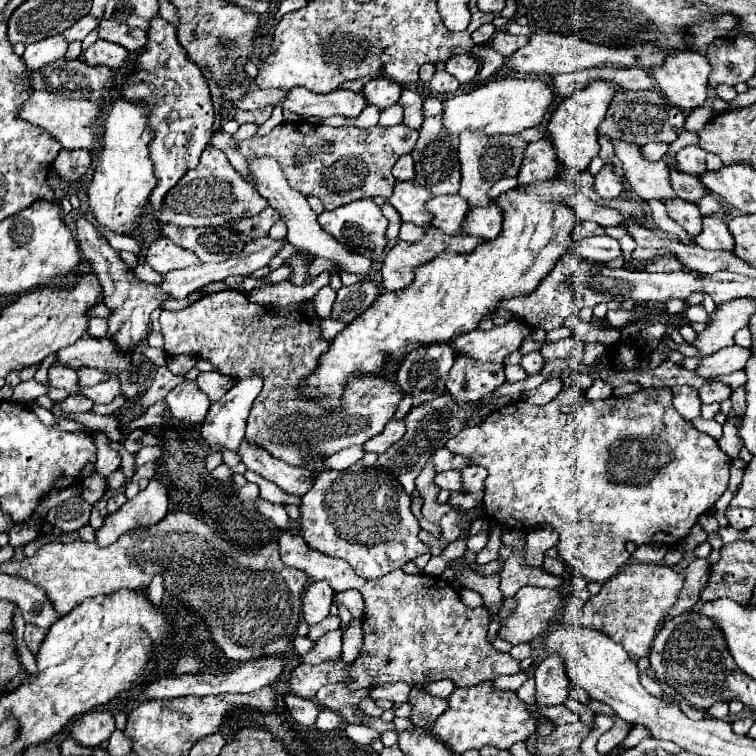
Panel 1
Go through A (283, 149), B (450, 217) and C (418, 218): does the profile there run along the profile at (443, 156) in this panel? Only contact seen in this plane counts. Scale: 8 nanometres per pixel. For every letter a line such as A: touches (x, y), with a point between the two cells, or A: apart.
A: touches (416, 142)
B: touches (445, 193)
C: touches (423, 187)

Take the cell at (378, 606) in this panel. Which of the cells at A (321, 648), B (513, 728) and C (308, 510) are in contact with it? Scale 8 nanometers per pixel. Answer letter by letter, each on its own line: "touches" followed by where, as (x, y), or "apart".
A: touches (320, 662)
B: touches (475, 685)
C: touches (346, 561)

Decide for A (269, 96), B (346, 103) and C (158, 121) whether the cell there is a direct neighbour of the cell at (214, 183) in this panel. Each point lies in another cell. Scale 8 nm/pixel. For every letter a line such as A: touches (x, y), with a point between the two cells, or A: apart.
A: apart
B: apart
C: touches (179, 179)

